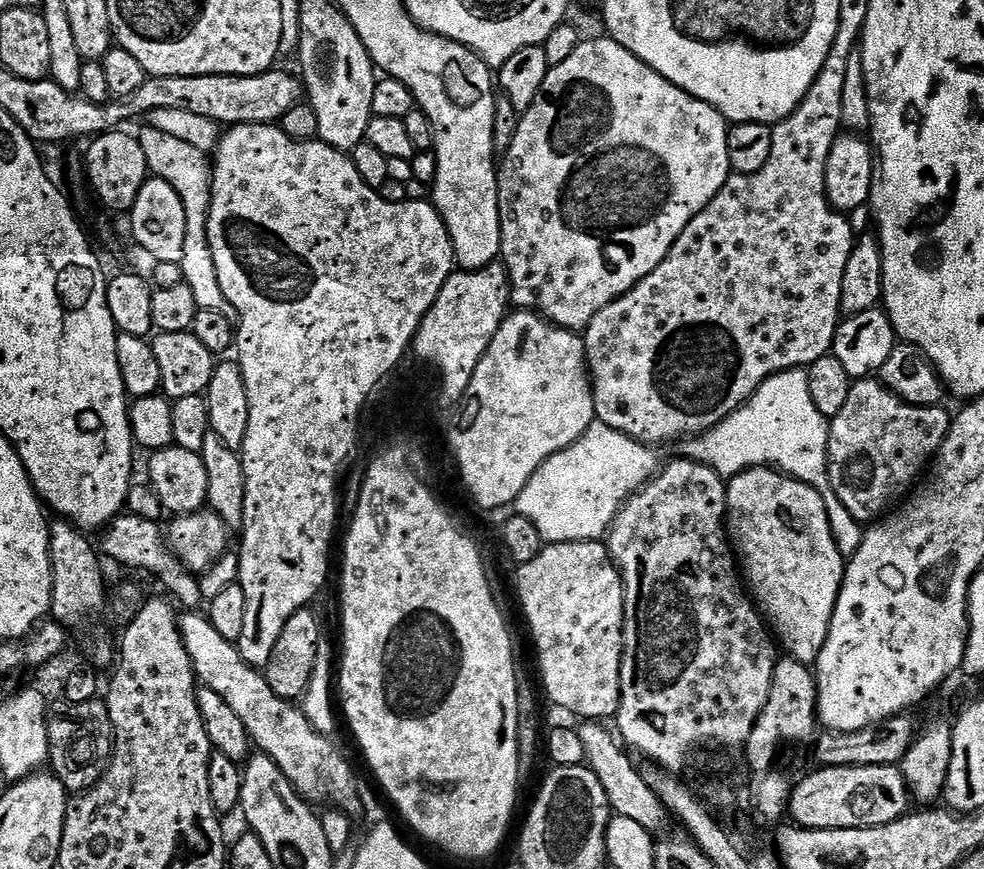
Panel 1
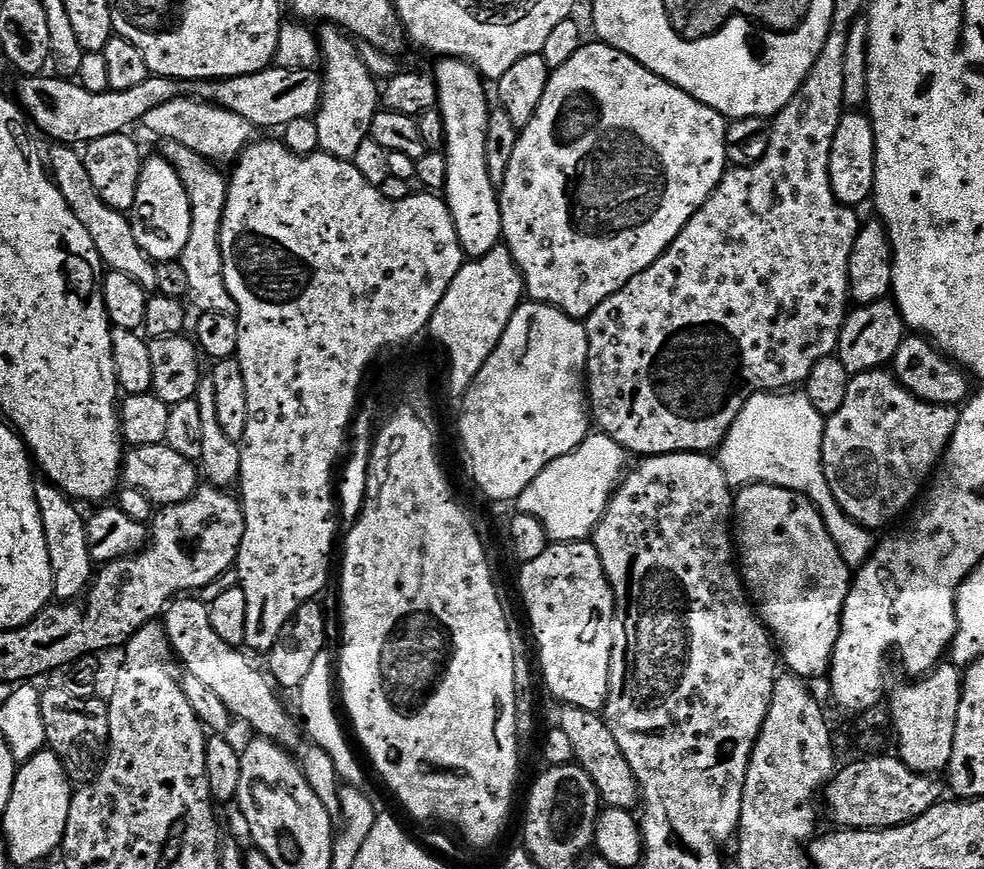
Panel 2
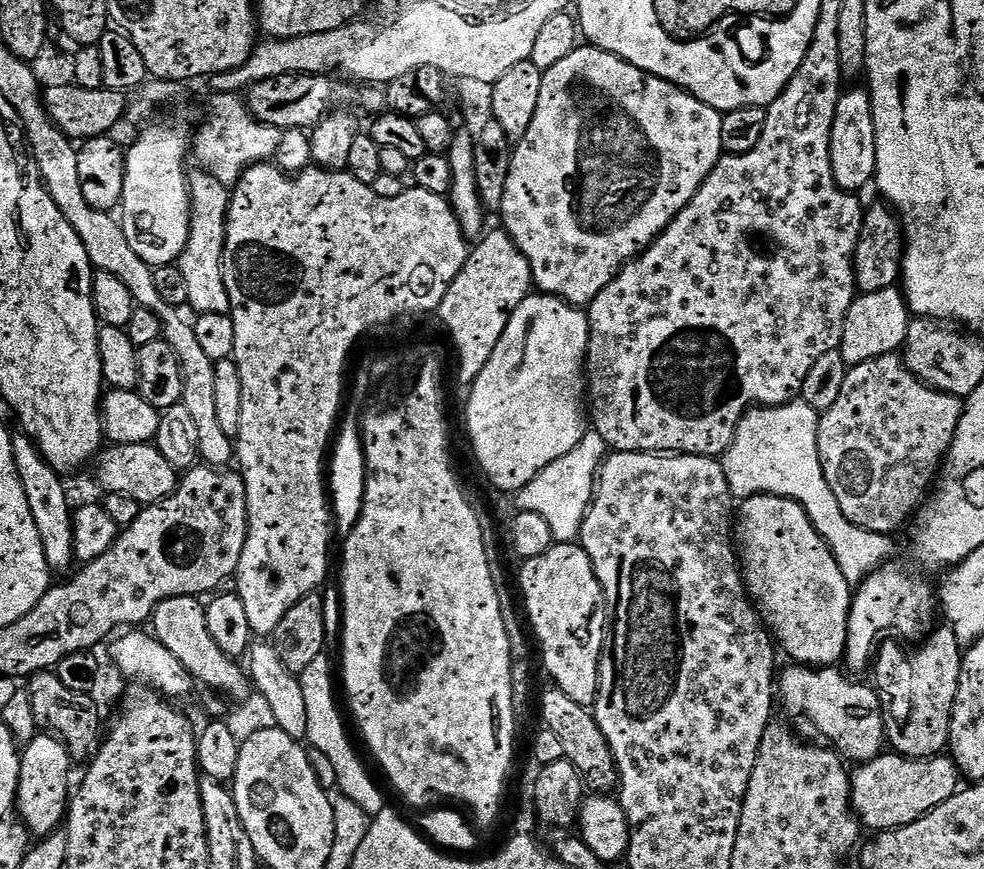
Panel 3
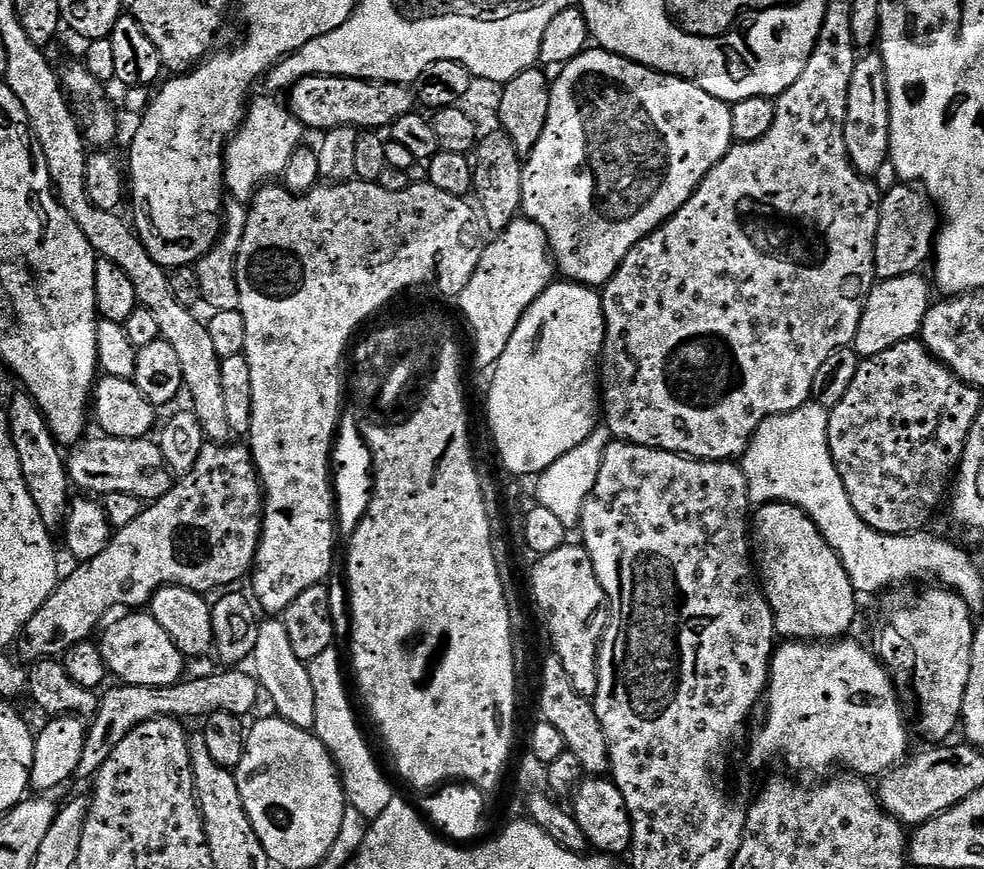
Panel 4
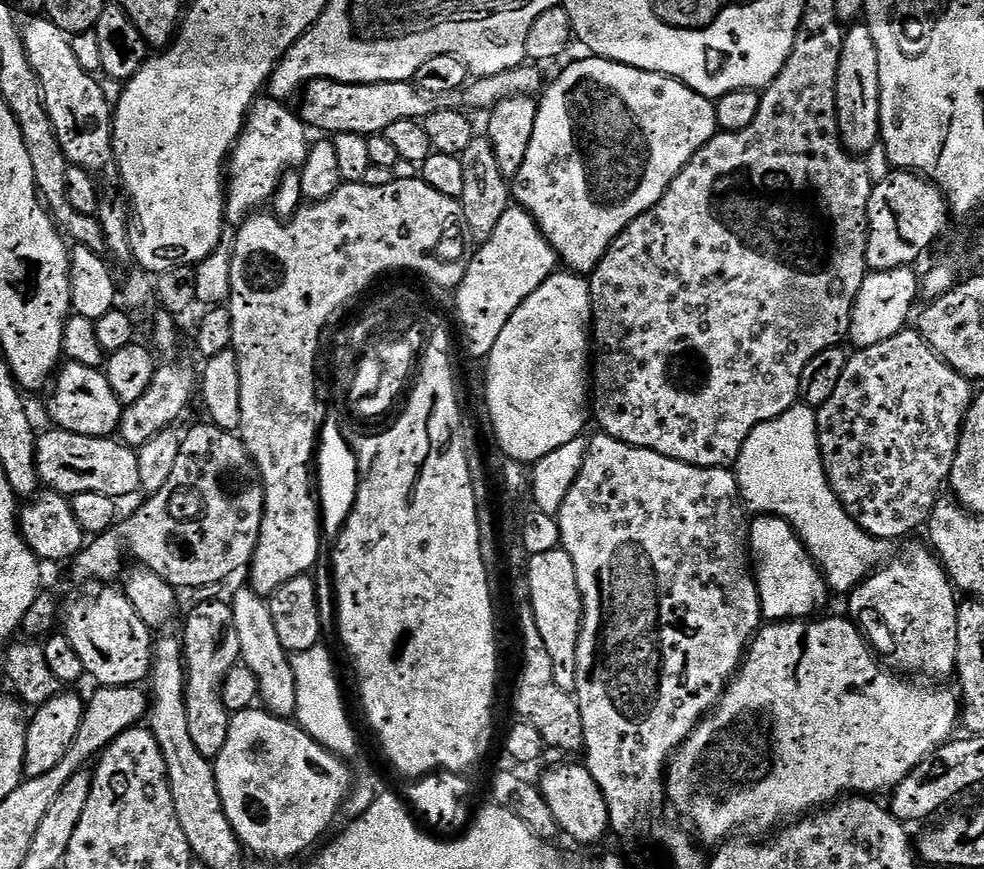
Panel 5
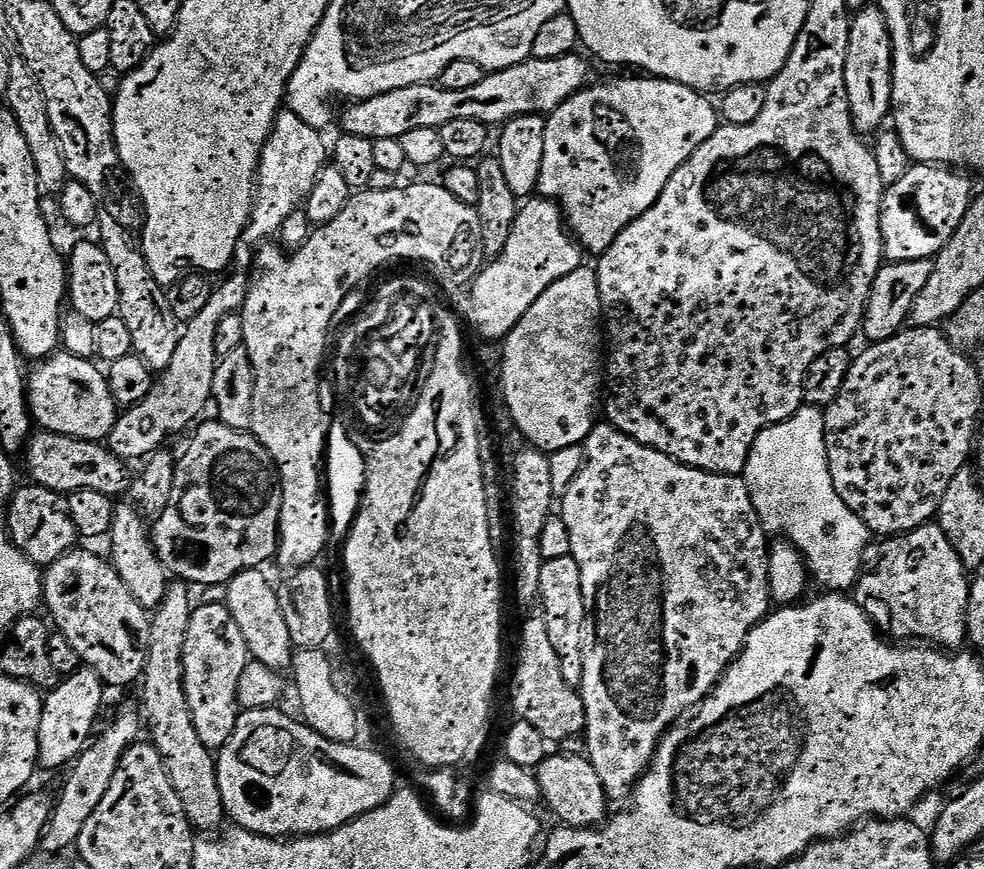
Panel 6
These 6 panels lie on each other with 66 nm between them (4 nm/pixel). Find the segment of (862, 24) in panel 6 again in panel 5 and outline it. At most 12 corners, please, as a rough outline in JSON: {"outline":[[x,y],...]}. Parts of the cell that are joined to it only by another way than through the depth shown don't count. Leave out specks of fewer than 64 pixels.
{"outline":[[847,29],[837,74],[840,141],[881,143],[880,52]]}

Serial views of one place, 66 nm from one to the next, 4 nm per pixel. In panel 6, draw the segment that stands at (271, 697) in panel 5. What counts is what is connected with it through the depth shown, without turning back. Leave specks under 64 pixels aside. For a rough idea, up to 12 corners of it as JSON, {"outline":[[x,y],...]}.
{"outline":[[261,569],[240,572],[225,603],[249,655],[291,665],[289,627]]}

